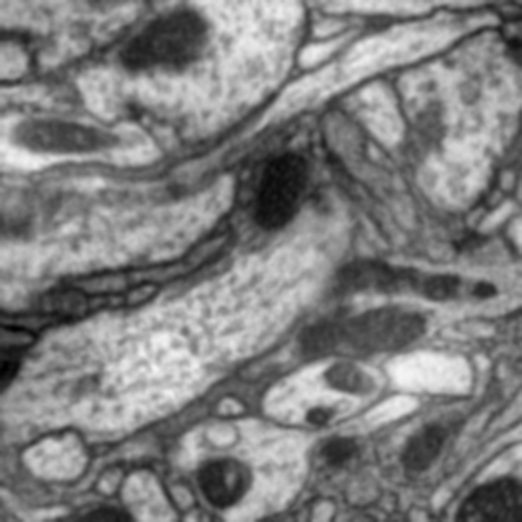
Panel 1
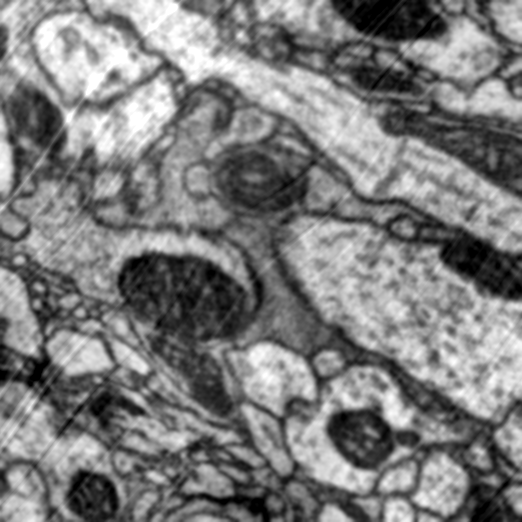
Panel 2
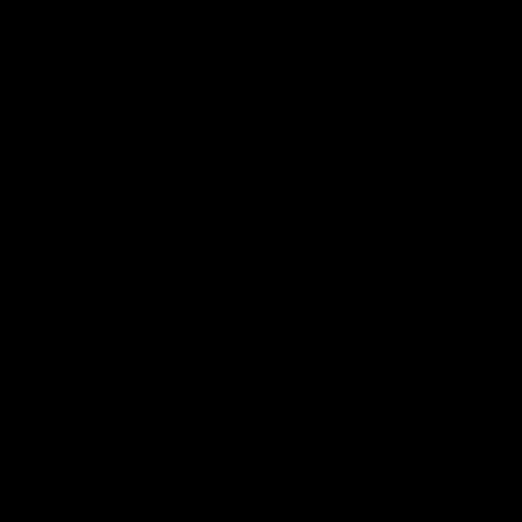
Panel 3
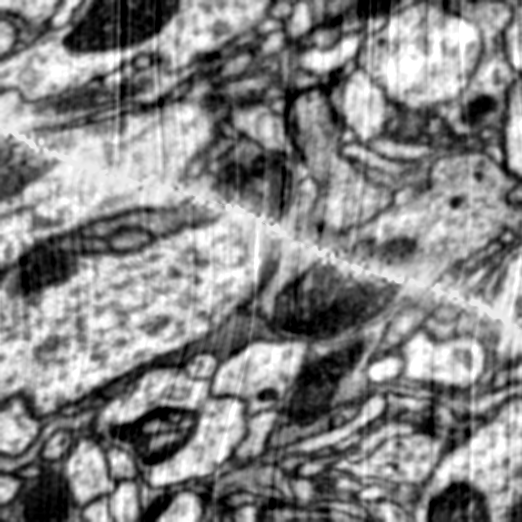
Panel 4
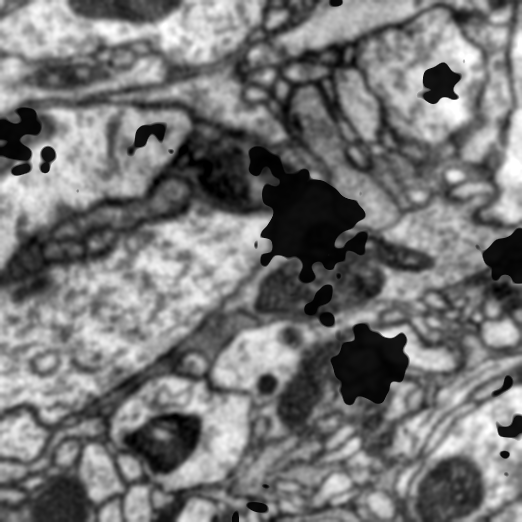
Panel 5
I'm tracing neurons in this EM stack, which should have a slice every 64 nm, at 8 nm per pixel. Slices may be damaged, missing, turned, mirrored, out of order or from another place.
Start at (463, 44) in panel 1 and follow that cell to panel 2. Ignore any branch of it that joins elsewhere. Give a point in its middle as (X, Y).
(79, 53)

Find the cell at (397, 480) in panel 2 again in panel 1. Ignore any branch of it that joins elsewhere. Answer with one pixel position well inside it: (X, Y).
(180, 492)

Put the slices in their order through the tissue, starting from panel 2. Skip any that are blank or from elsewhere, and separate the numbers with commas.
2, 4, 5, 1

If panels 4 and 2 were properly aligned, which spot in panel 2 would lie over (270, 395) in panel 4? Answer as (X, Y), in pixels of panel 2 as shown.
(254, 395)

